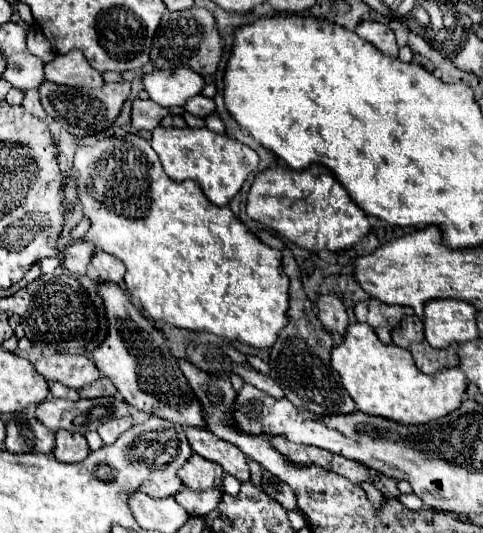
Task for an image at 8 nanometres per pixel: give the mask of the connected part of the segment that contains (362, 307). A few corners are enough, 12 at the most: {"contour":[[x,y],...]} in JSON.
{"contour":[[370,298],[358,302],[358,322],[374,328],[380,342],[392,342],[398,306]]}

